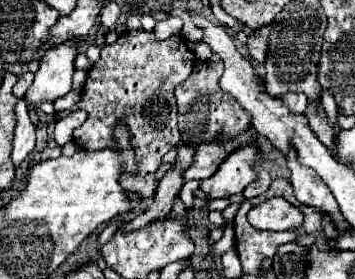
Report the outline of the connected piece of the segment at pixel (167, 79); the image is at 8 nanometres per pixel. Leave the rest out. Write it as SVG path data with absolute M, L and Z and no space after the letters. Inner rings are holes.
M142 28L128 30L114 44L106 44L102 48L100 60L88 70L82 100L72 108L72 112L88 112L86 122L72 134L74 144L84 150L102 150L104 146L112 146L112 126L120 118L124 118L124 122L132 130L132 146L136 150L136 160L140 162L140 178L124 178L124 186L128 186L128 190L140 194L142 198L156 196L156 170L162 164L162 156L180 142L174 90L192 74L194 62L196 56L190 50L188 40L182 36L158 40L154 32ZM104 86L120 86L120 90L104 94Z

